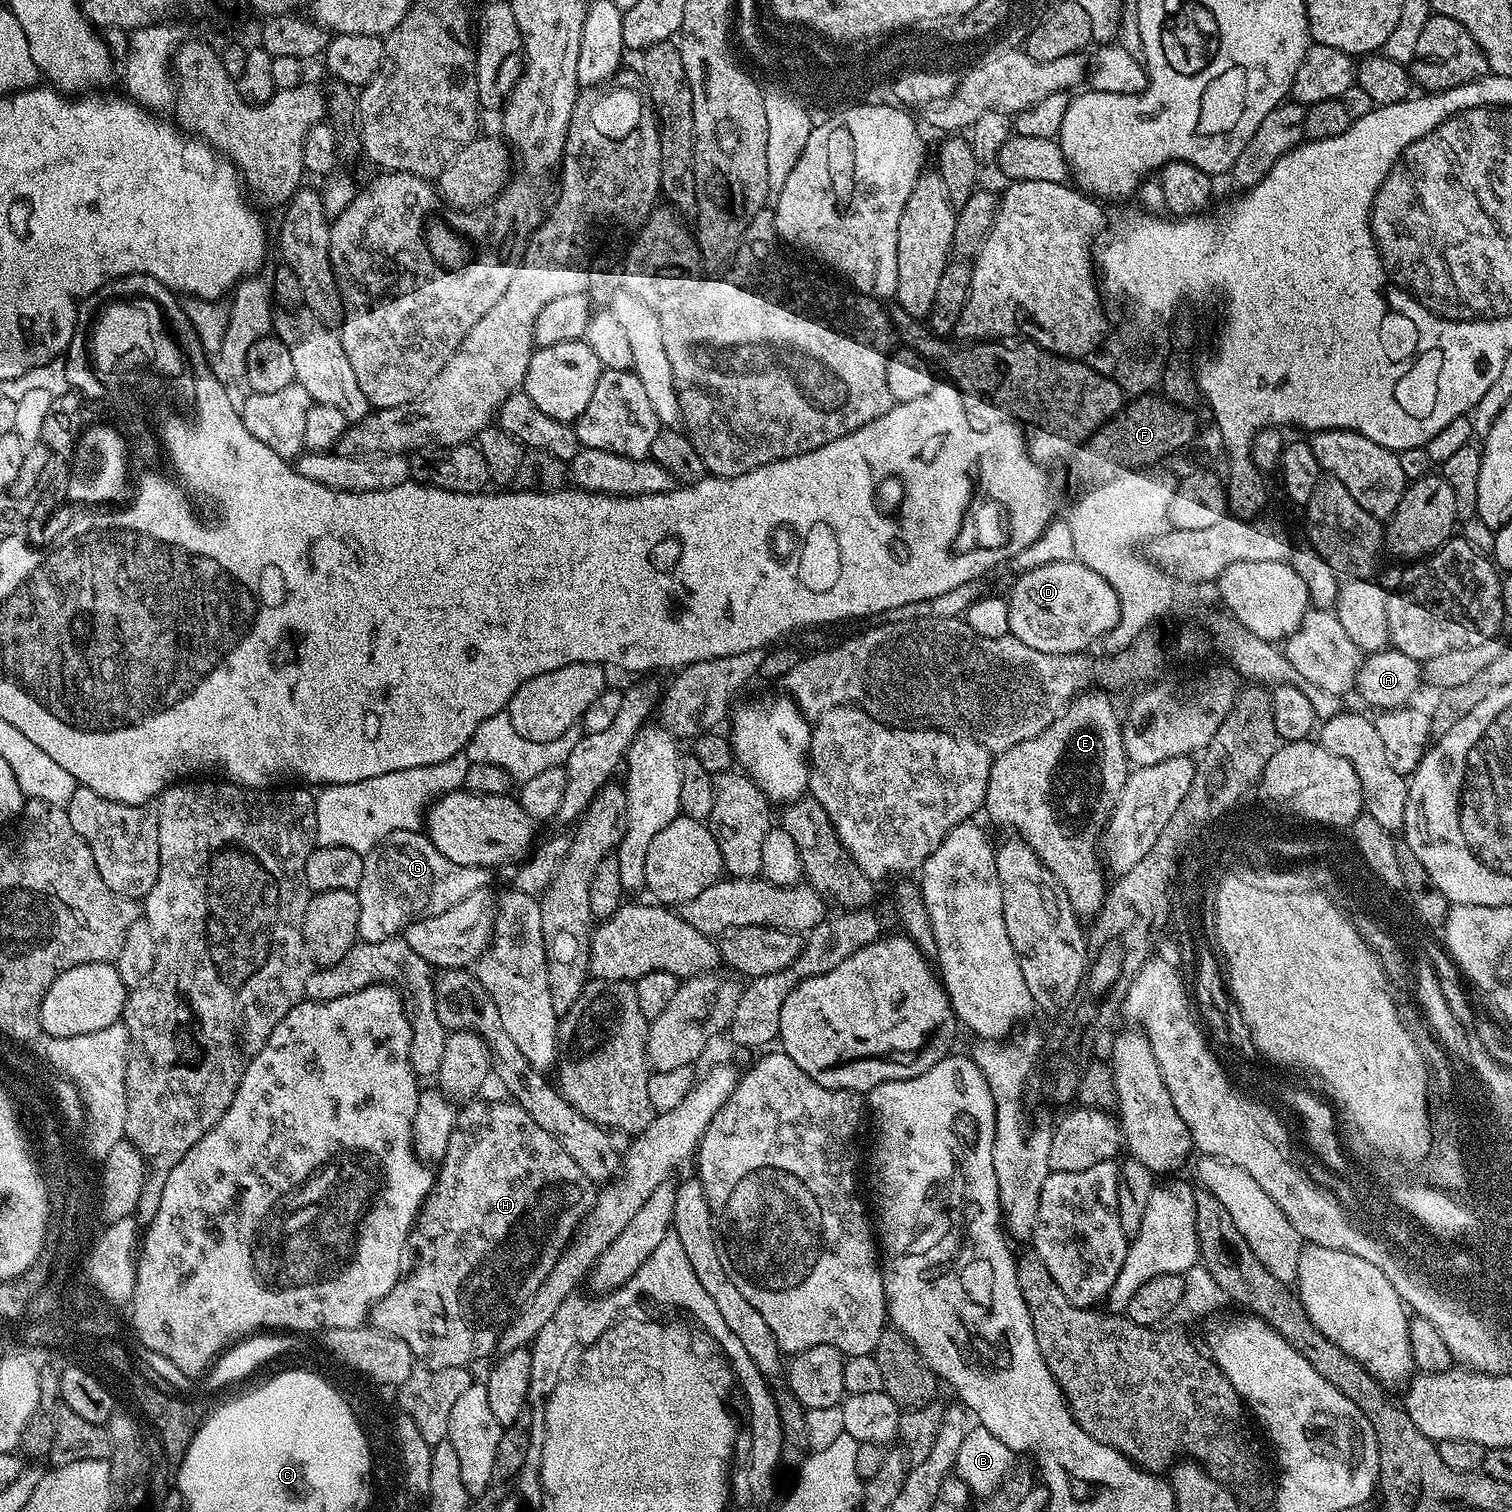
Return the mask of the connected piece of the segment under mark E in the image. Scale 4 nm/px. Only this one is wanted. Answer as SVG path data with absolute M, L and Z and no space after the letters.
M1085 690L1074 696L1063 714L1050 722L1042 734L1010 746L993 759L983 807L994 823L1012 828L1008 830L1032 847L1054 878L1058 878L1072 909L1081 918L1095 917L1104 905L1106 872L1098 859L1098 841L1130 771L1130 761L1124 755L1121 717L1116 717L1115 706L1102 693L1092 691Z

